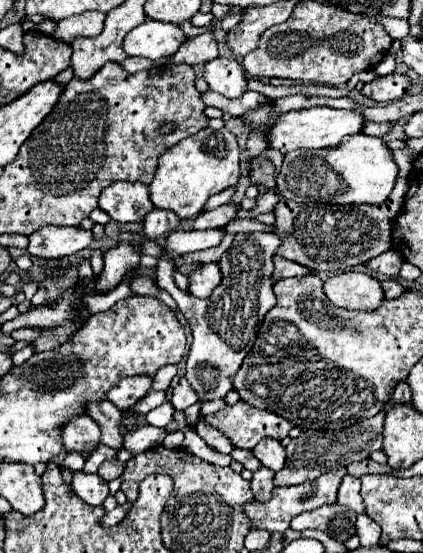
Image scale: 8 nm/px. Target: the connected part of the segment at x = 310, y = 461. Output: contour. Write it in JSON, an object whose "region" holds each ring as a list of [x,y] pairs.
{"region":[[[378,412],[374,418],[368,418],[360,424],[342,430],[304,430],[298,438],[294,438],[286,446],[286,464],[280,472],[276,472],[274,486],[282,488],[282,486],[312,482],[334,468],[348,466],[352,462],[368,458],[370,452],[382,448],[382,422],[384,422],[384,412]]]}

